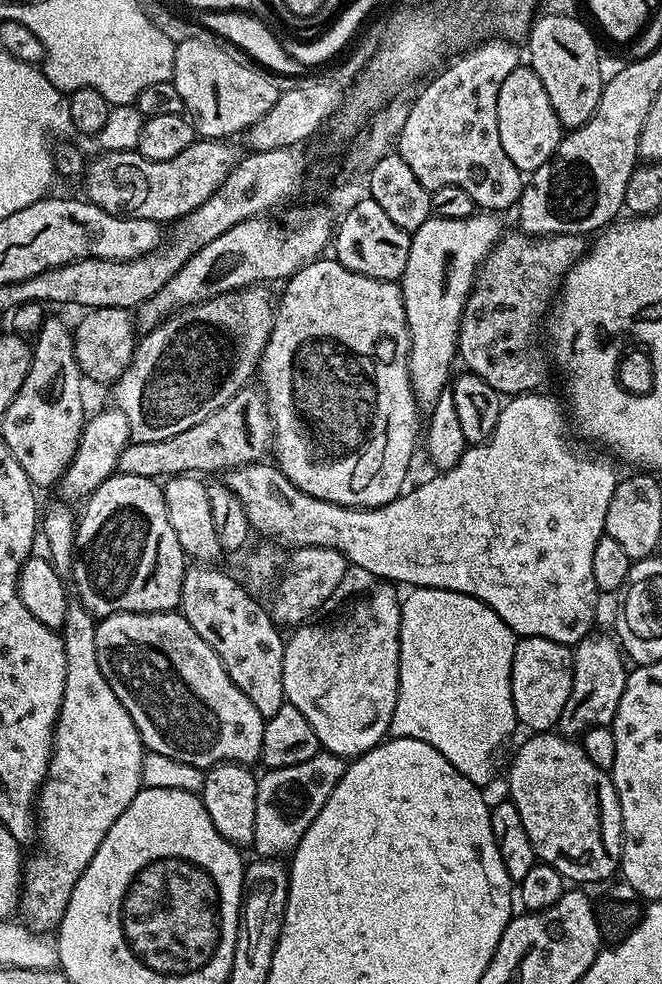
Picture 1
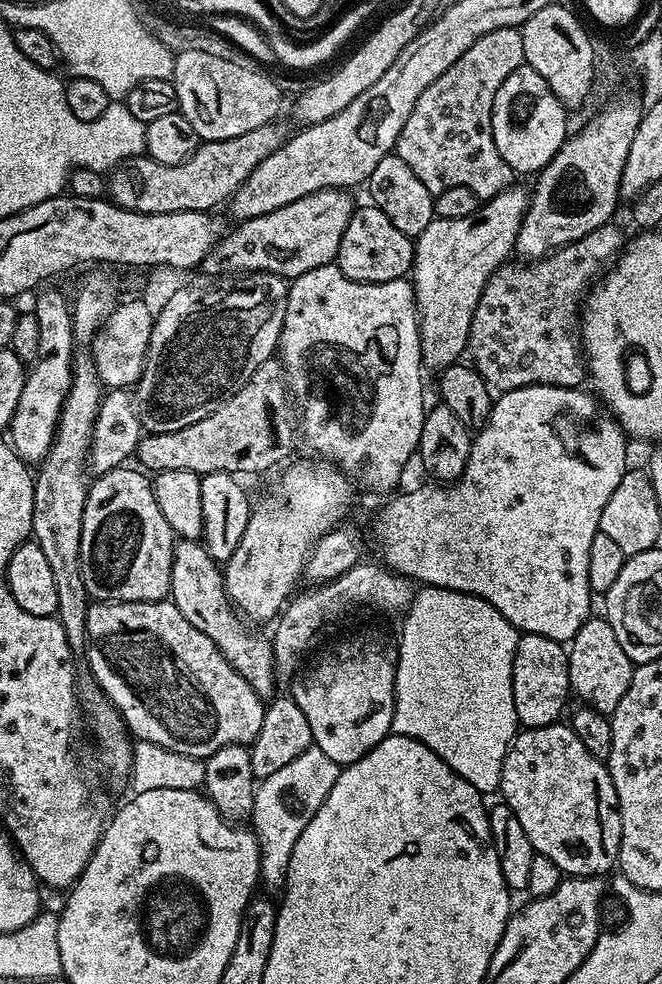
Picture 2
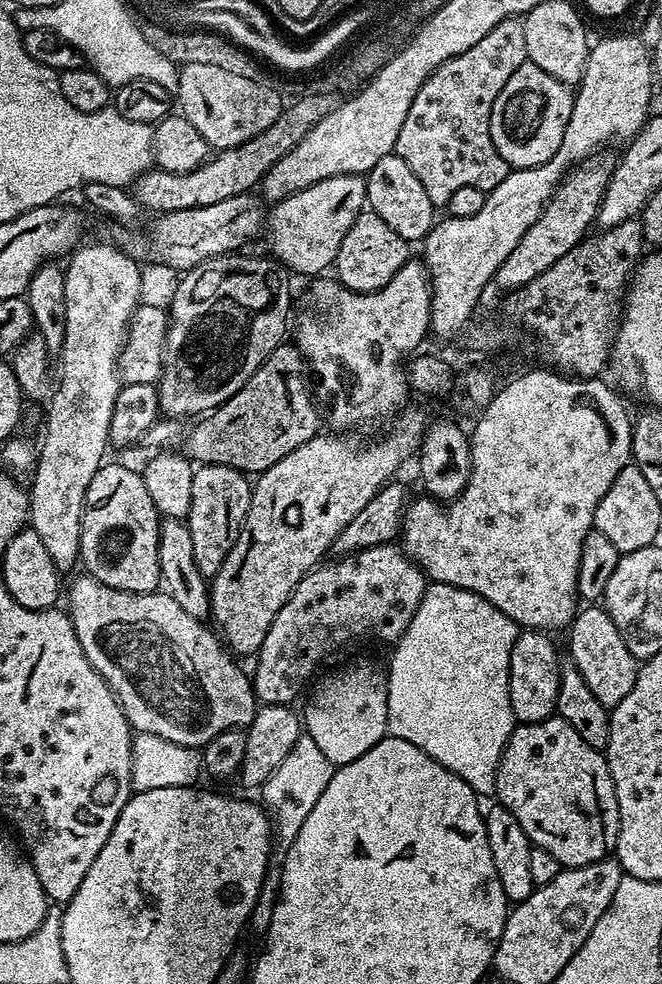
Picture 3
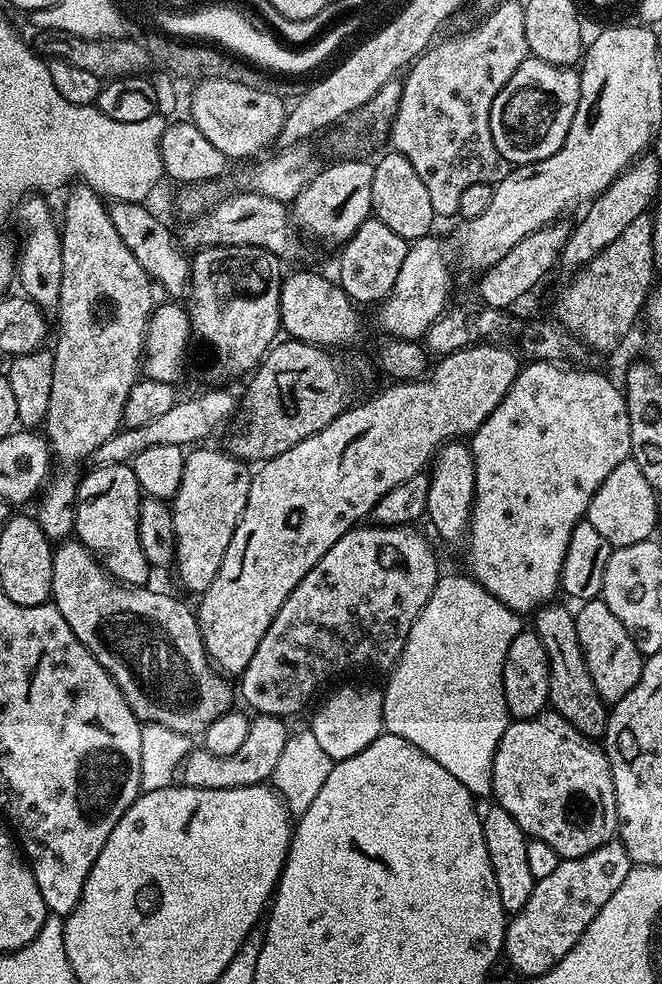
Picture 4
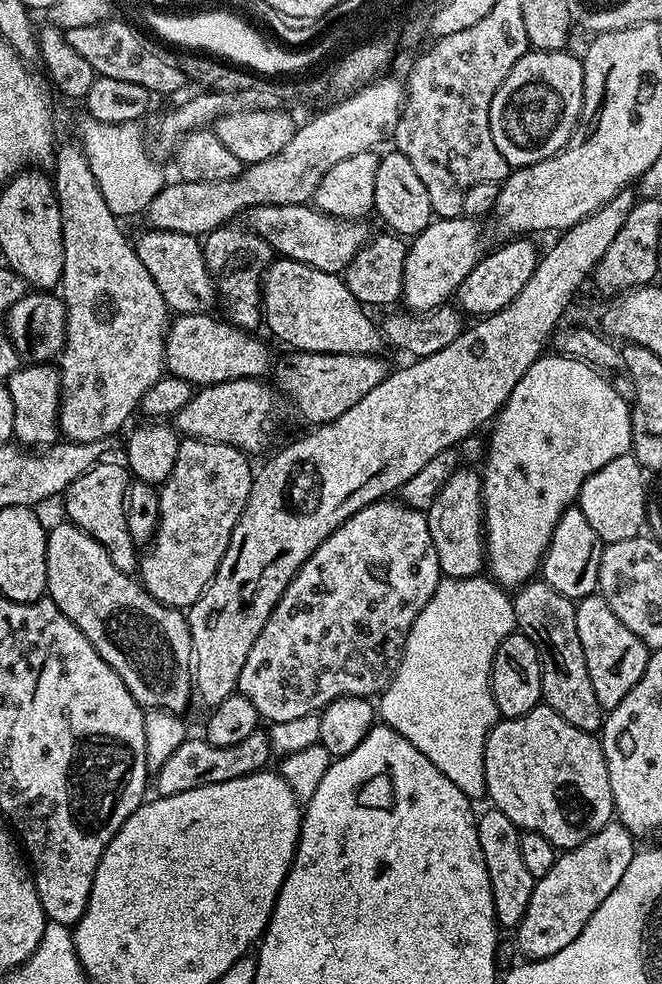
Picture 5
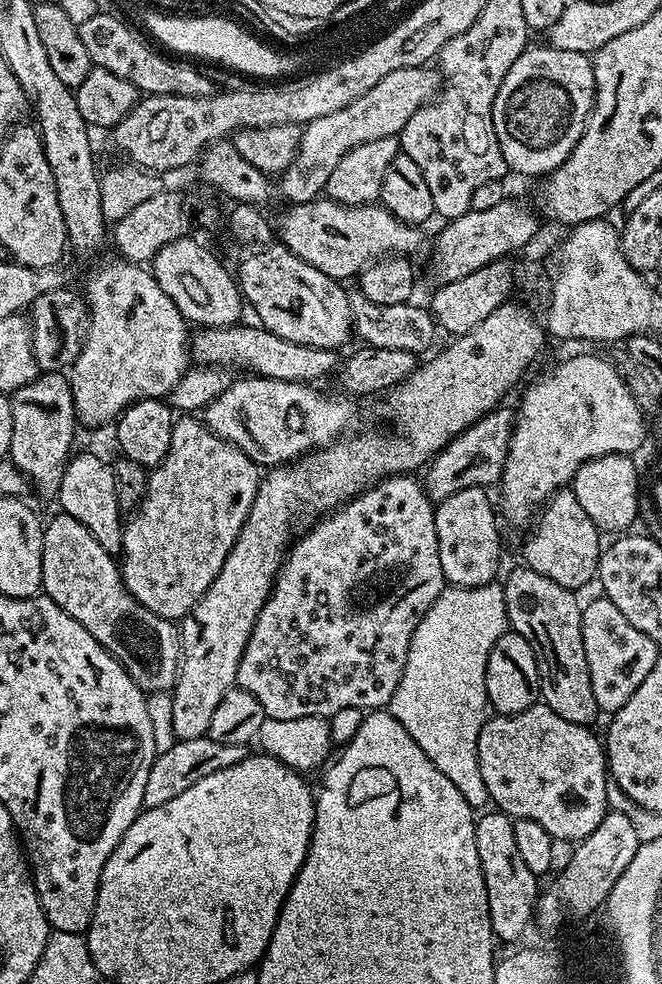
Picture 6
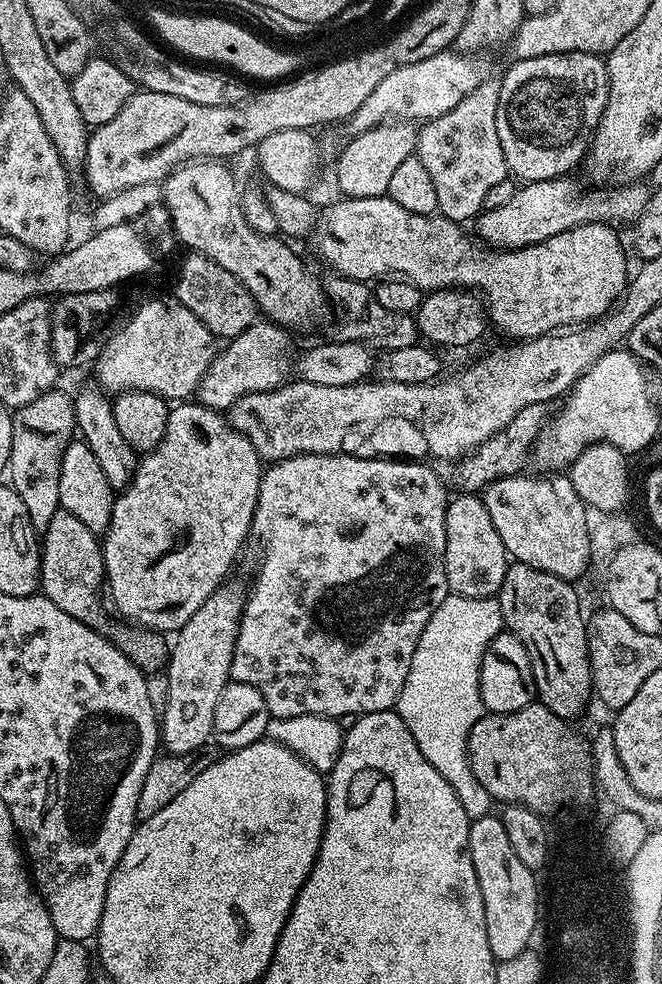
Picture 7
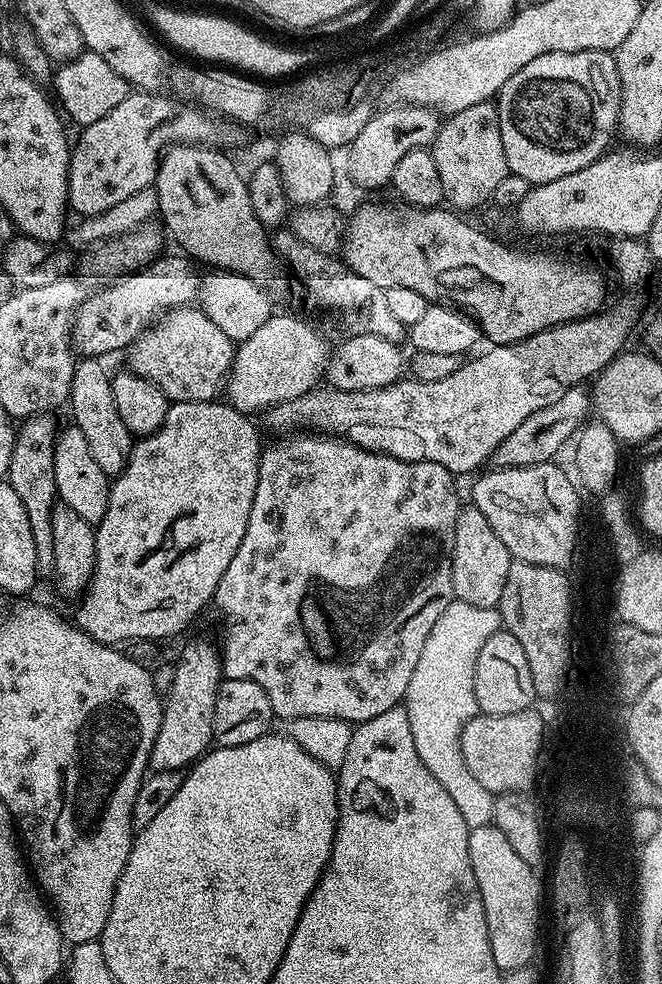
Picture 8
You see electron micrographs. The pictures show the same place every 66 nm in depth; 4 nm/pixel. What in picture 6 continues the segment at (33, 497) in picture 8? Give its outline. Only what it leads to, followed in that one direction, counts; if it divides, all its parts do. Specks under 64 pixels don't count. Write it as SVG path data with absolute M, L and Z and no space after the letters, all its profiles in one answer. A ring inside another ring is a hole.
M40 372L29 384L11 393L10 399L12 433L8 456L42 495L55 497L60 490L64 465L70 458L68 447L78 429L69 377L64 372Z

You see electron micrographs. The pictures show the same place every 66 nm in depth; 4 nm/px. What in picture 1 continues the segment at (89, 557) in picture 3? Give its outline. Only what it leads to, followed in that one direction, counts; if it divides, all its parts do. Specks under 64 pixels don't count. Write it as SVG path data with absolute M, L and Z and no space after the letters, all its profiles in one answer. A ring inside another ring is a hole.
M114 474L83 501L82 508L84 513L81 511L78 516L76 551L70 573L70 580L76 583L76 592L80 595L77 596L79 604L97 618L119 612L171 612L179 609L186 557L166 514L163 487L150 477Z

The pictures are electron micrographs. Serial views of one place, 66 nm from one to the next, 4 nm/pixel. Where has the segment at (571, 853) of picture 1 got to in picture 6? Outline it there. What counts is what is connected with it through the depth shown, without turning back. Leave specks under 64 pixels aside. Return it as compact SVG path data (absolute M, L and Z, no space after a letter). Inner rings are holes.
M542 702L513 716L493 715L482 726L482 734L478 734L478 770L482 770L489 801L516 820L538 822L557 842L579 842L594 834L598 822L602 822L610 810L610 773L605 745L592 730L587 724L566 722L566 718L554 714L554 710Z

